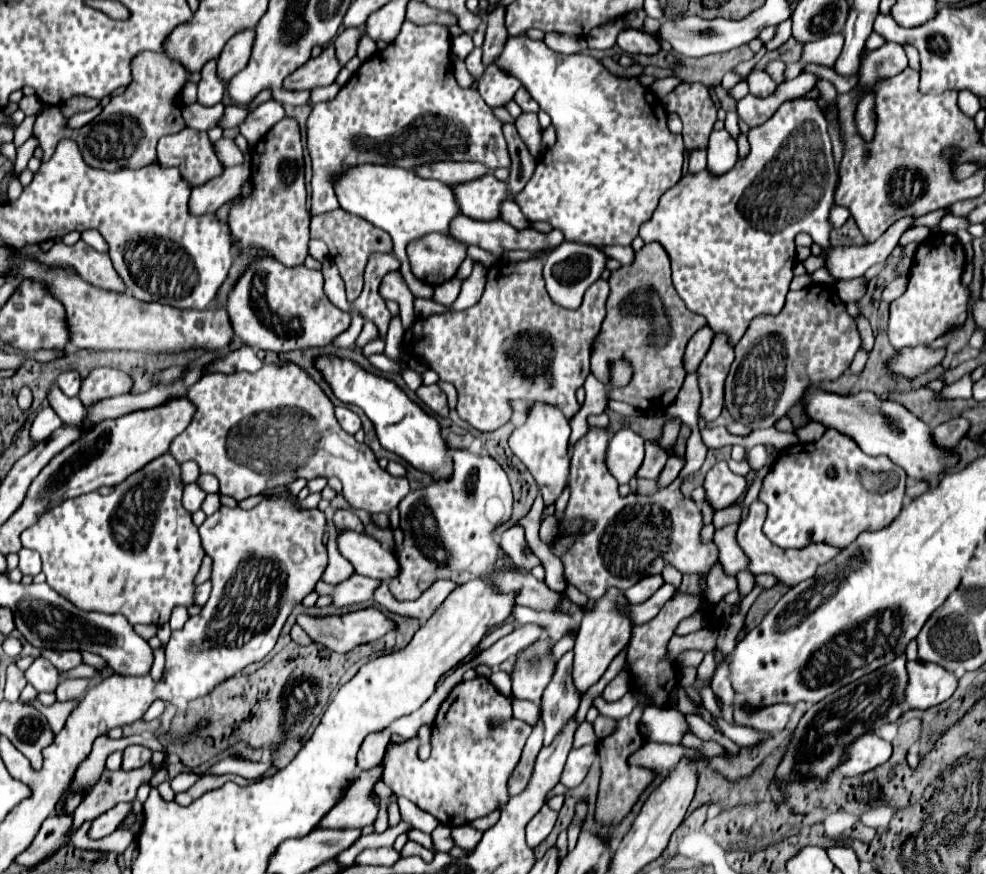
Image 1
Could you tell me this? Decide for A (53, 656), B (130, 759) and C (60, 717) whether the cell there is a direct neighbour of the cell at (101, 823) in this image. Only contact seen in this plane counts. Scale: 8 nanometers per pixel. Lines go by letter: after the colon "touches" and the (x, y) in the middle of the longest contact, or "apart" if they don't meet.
A: apart
B: apart
C: apart

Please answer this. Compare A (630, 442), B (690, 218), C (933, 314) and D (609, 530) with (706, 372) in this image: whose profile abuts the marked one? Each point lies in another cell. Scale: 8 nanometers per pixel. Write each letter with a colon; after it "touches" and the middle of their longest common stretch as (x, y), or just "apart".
A: apart
B: touches (727, 338)
C: apart
D: touches (700, 392)

